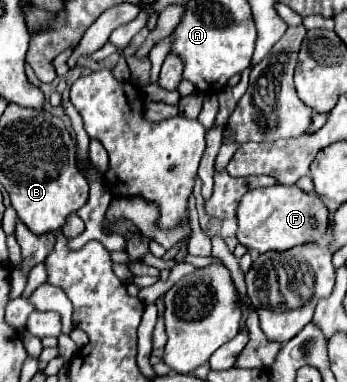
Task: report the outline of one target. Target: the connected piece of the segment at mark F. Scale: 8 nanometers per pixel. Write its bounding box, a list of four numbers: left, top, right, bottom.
[237,186,329,252]

